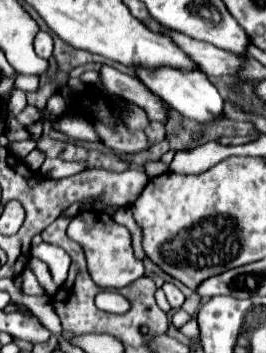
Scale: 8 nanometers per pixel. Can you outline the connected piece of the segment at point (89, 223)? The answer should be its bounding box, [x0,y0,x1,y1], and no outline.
[67,210,145,288]

